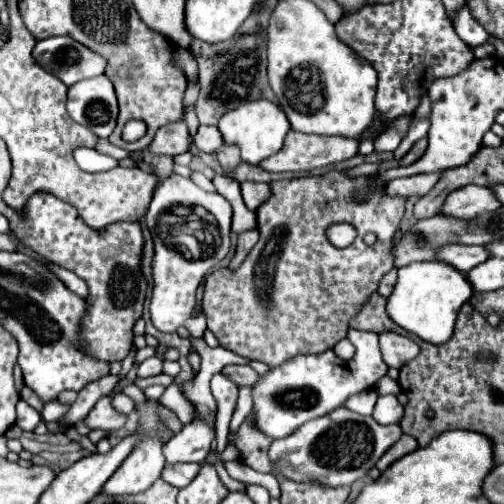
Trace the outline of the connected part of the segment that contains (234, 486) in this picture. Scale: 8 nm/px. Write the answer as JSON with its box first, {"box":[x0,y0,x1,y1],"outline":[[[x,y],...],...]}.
{"box":[214,461,246,492],"outline":[[[217,461],[214,464],[214,467],[220,477],[220,480],[222,481],[222,483],[224,483],[224,485],[226,486],[226,488],[232,492],[232,491],[245,491],[246,486],[243,483],[240,483],[239,481],[236,481],[234,479],[232,479],[225,467],[224,467],[224,463],[221,461]]]}

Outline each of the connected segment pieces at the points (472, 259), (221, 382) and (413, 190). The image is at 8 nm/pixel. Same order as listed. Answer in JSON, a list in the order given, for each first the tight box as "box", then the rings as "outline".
[{"box":[438,245,490,273],"outline":[[[452,245],[440,251],[438,261],[446,261],[448,265],[468,273],[472,267],[484,263],[490,257],[490,251],[484,245]]]},{"box":[210,373,238,454],"outline":[[[218,373],[210,381],[210,391],[216,397],[216,405],[218,405],[218,415],[216,415],[216,429],[218,429],[216,431],[216,443],[218,443],[218,449],[215,451],[220,454],[226,448],[228,425],[230,425],[230,417],[234,413],[236,399],[238,399],[238,385],[234,381],[230,381],[226,375]]]},{"box":[384,173,440,197],"outline":[[[428,173],[428,175],[412,175],[404,179],[394,179],[394,183],[388,183],[384,187],[384,195],[396,195],[396,197],[424,197],[438,181],[440,173]]]}]

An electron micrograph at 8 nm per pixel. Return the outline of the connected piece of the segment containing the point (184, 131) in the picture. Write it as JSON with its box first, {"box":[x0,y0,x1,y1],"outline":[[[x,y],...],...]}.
{"box":[148,117,190,155],"outline":[[[184,117],[166,127],[160,127],[148,149],[156,155],[186,153],[190,149],[190,139],[188,139],[188,127]]]}

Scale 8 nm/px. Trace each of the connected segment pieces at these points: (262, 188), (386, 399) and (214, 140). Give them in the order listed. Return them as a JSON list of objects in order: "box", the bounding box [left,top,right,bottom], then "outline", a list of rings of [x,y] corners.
[{"box":[242,181,270,211],"outline":[[[242,181],[242,197],[250,211],[256,211],[264,199],[270,197],[270,185],[268,183],[254,183],[254,181]]]},{"box":[374,395,404,425],"outline":[[[394,395],[380,397],[374,407],[374,419],[382,425],[398,423],[402,419],[402,415],[404,415],[404,407],[398,403],[398,399]]]},{"box":[194,125,224,153],"outline":[[[200,125],[196,137],[194,137],[194,143],[200,151],[206,151],[206,153],[214,153],[218,151],[218,147],[224,143],[222,139],[222,133],[218,131],[218,127],[208,127],[208,125]]]}]

